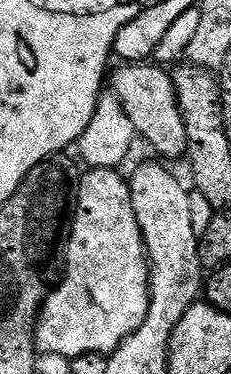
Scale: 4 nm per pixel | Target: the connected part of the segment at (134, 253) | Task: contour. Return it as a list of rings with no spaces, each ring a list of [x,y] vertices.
[[[98,167],[89,170],[80,182],[80,204],[68,242],[66,270],[45,299],[42,308],[43,330],[45,327],[50,334],[57,335],[64,342],[63,350],[68,353],[77,351],[78,354],[84,355],[87,351],[114,352],[144,324],[148,312],[154,306],[154,291],[153,295],[151,291],[152,271],[148,268],[144,231],[140,228],[136,203],[132,200],[134,191],[129,180],[127,183],[119,173],[119,170],[111,167]]]

